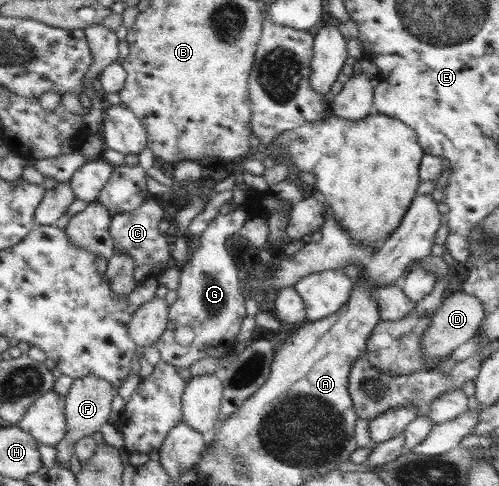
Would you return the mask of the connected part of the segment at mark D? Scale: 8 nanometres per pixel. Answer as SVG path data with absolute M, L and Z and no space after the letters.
M454 291L449 294L449 297L442 298L440 306L429 318L429 325L420 337L420 348L425 358L436 359L447 356L449 352L466 342L478 331L483 316L482 303L475 296L470 296L464 291Z

